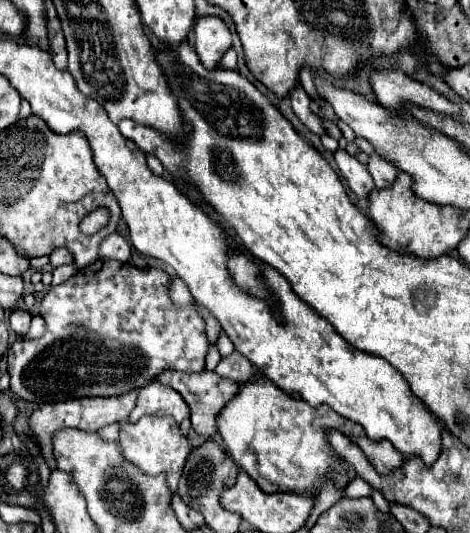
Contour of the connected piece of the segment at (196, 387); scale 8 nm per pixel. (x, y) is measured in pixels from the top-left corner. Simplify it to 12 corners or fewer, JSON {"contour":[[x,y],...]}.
{"contour":[[161,372],[191,408],[199,436],[215,434],[217,412],[237,382],[215,372]]}

